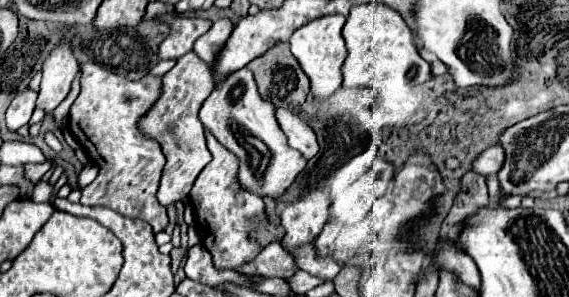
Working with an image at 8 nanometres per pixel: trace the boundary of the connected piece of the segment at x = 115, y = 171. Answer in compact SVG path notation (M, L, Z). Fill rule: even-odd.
M89 62L83 64L81 92L69 110L71 134L99 168L97 178L83 188L81 202L87 206L107 206L121 216L145 220L153 226L153 232L161 232L167 226L167 212L157 202L165 158L155 140L139 134L137 120L159 98L159 88L161 78L145 76L131 82L101 64Z

